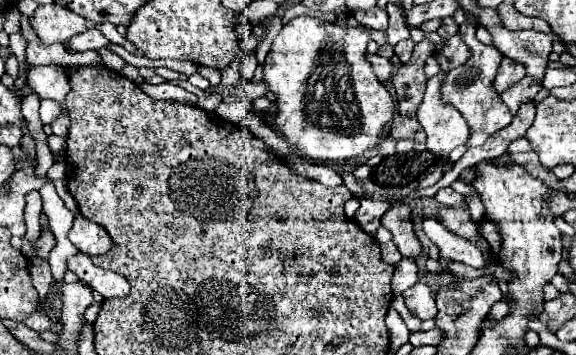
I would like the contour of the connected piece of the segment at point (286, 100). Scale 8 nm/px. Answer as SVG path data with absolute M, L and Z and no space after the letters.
M312 16L290 20L274 38L264 64L264 82L274 94L278 94L278 132L288 144L296 146L306 160L316 164L346 160L376 148L384 138L384 126L390 124L394 116L394 102L364 58L370 40L368 28L340 28Z

